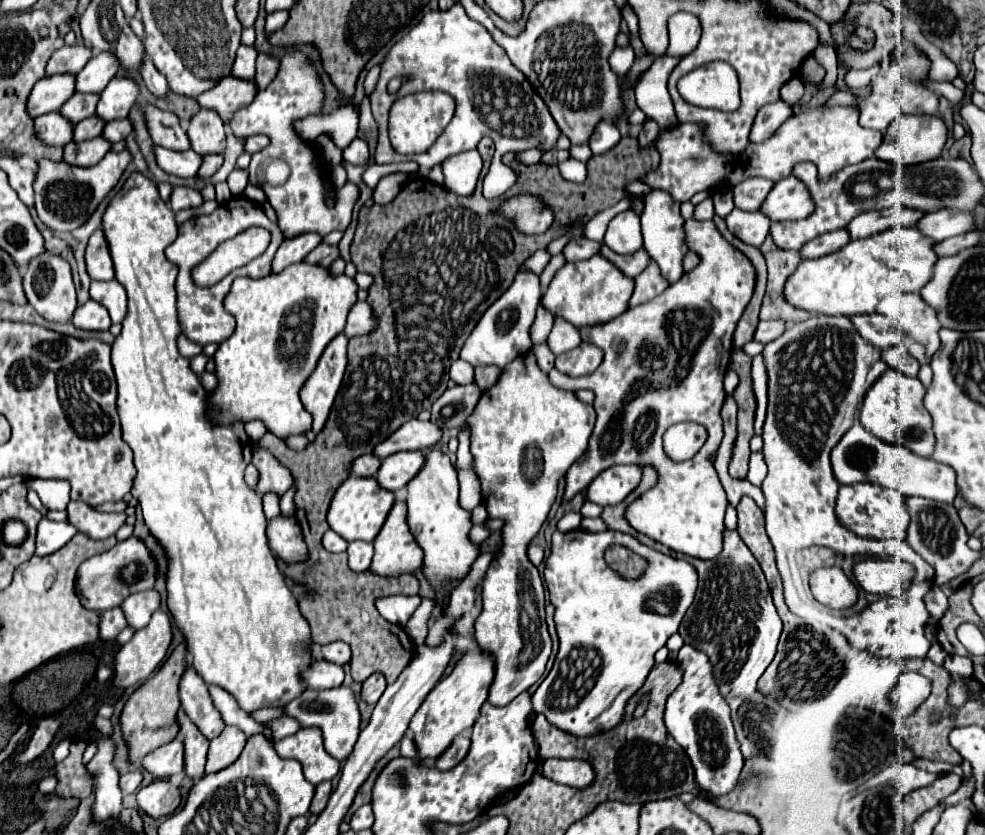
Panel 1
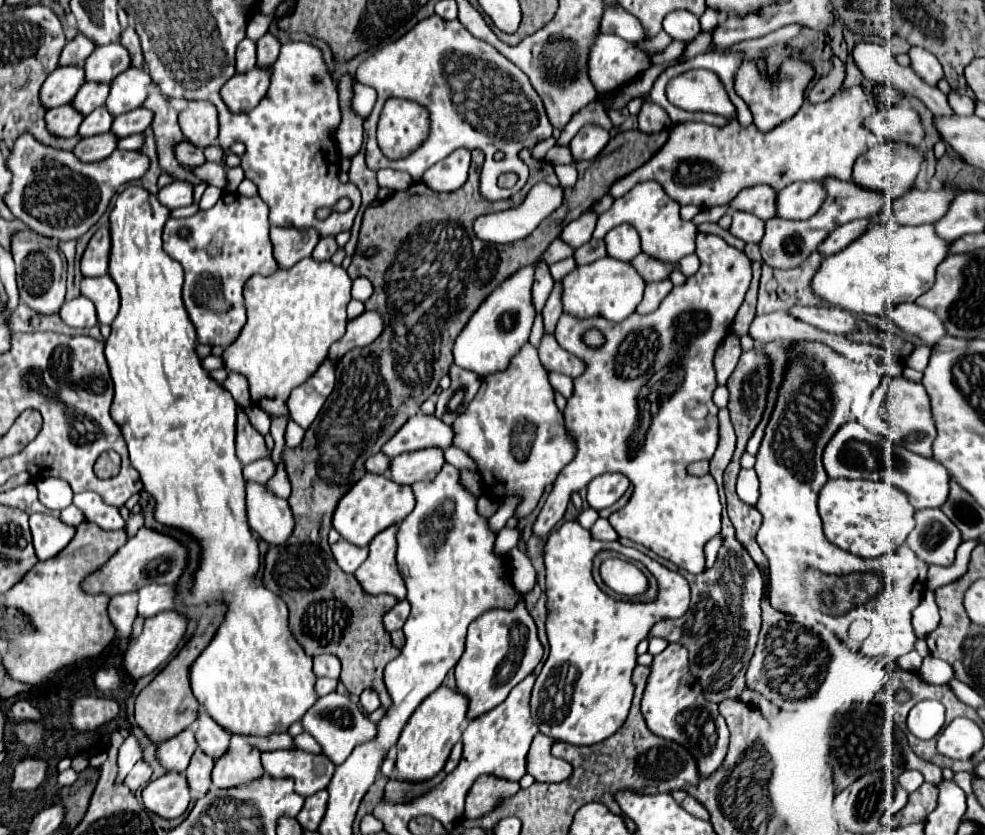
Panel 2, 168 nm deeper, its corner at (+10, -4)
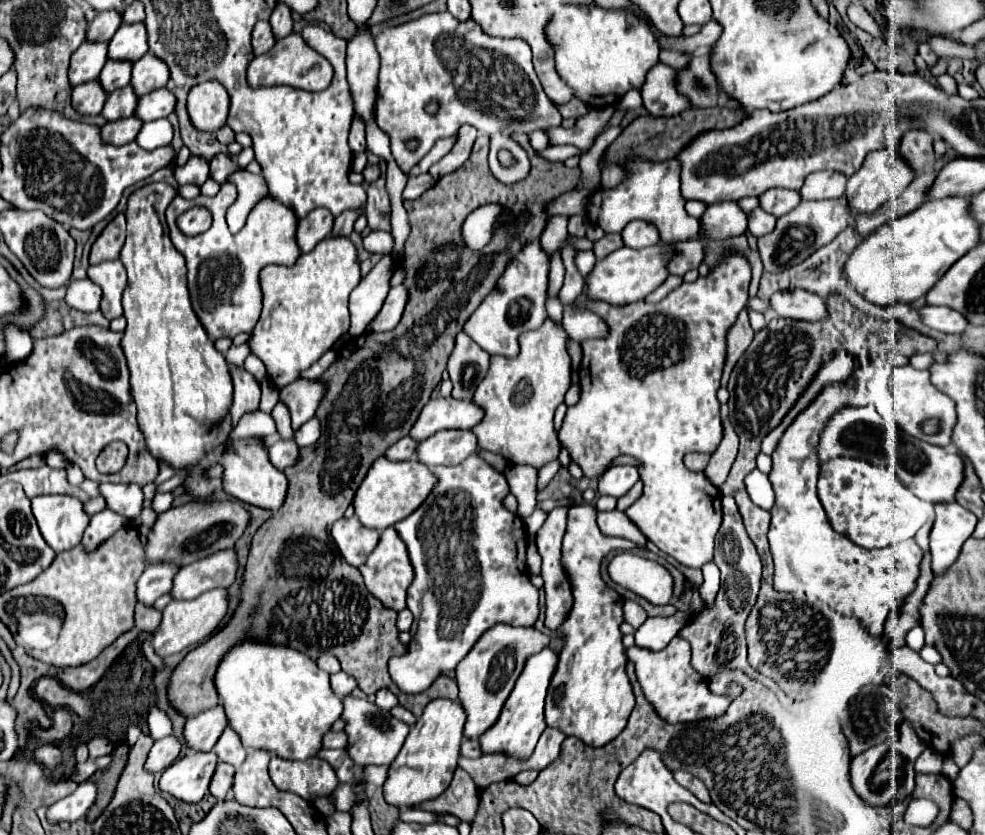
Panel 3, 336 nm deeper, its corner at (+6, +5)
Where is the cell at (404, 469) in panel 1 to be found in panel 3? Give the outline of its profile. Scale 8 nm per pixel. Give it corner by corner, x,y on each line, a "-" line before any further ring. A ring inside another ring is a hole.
470,429
438,431
418,445
418,459
428,465
458,465
478,449
478,439

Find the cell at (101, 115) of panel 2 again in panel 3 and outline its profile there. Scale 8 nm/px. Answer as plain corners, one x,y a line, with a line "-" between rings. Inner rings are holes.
126,85
122,89
116,89
114,93
108,95
106,105
102,109
102,115
108,121
116,121
122,117
130,117
134,115
134,109
138,107
138,95
134,93
132,85

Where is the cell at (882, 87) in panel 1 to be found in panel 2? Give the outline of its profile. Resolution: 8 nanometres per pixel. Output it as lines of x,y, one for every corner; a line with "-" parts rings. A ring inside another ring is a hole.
888,106
866,118
864,126
876,134
880,142
910,142
918,146
924,138
920,114
914,108

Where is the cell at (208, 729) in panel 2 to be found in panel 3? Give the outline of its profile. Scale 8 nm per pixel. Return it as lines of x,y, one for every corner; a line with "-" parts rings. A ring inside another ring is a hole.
226,729
226,733
218,739
218,745
214,747
220,761
226,761
234,767
240,767
246,759
246,749
238,741
238,735
232,729

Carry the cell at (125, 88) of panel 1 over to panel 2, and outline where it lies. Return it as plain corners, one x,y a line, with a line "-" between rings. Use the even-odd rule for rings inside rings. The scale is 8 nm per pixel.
128,68
110,82
110,92
106,98
106,108
116,118
124,112
140,108
146,100
146,88
152,82
150,74
144,70

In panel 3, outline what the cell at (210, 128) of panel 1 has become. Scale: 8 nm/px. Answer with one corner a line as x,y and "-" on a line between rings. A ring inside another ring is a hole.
206,81
188,93
188,115
200,131
218,131
228,117
230,97
222,83

